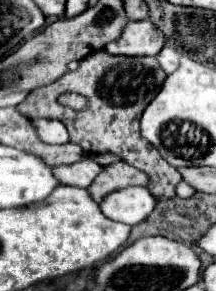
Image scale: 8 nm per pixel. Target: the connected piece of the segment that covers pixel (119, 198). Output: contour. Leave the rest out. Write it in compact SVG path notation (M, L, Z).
M131 186L125 190L117 190L101 202L101 210L107 218L115 222L123 222L129 226L135 226L143 220L147 220L157 204L157 198L141 186Z

